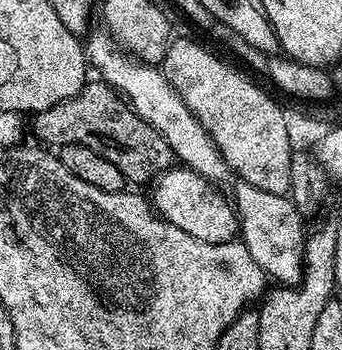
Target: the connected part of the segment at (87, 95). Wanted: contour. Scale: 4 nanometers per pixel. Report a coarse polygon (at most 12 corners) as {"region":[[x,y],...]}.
{"region":[[114,88],[37,112],[39,144],[84,145],[130,185],[149,184],[176,159],[162,134]]}

